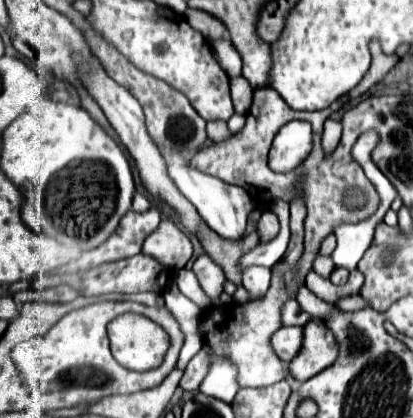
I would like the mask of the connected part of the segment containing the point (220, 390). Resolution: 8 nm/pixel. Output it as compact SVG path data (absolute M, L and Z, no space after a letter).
M213 358L211 372L203 380L201 392L223 402L233 402L237 390L239 386L235 382L235 368L224 358Z

